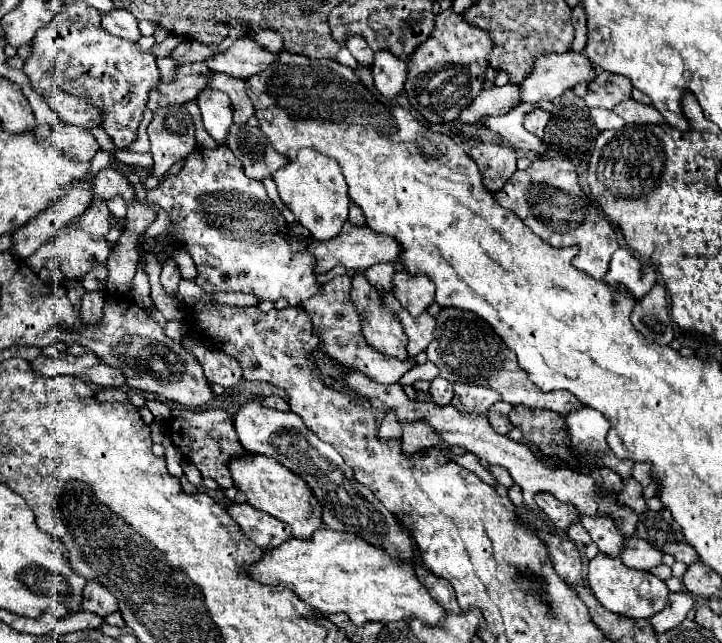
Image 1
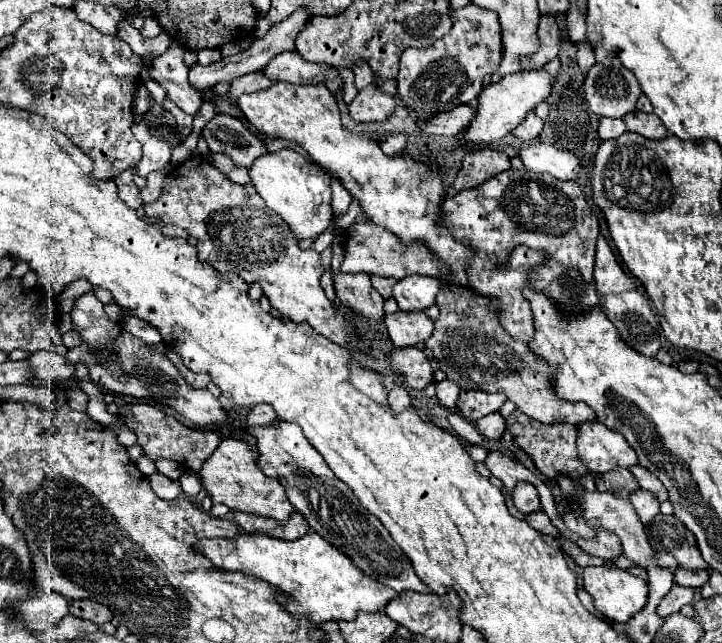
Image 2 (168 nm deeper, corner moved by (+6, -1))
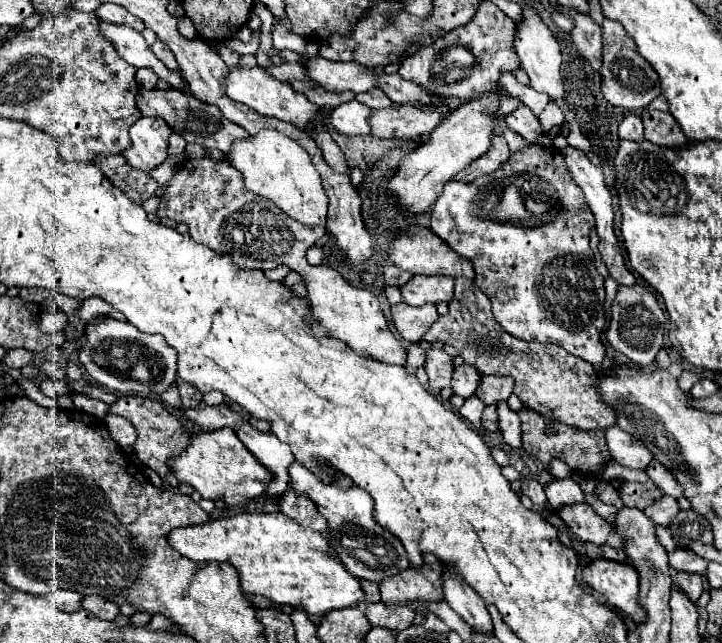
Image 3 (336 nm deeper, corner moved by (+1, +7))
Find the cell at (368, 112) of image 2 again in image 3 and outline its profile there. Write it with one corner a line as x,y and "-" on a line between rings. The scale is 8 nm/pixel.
354,99
350,103
338,105
332,111
330,121
334,129
340,131
342,135
366,135
370,133
370,117
372,109

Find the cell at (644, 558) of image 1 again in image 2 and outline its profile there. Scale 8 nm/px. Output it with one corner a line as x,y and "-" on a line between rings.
597,531
597,535
593,539
579,537
577,547
581,547
589,555
603,557
603,559
615,559
621,555
619,539
613,537
613,533
605,533
605,531

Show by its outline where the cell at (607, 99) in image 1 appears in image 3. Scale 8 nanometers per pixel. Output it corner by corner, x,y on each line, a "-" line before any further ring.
604,19
602,43
604,43
604,49
602,49
602,69
600,69
600,77
602,77
600,91
604,99
610,105
626,111
640,111
648,107
648,103
660,95
660,81
654,69
646,63
646,59
638,57
634,43
626,37
626,31
616,21

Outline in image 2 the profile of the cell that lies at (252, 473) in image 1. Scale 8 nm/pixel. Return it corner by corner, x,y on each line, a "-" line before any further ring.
223,437
223,441
217,445
213,455
205,461
201,471
197,473
203,489
211,495
213,503
223,503
231,511
245,511
255,513
263,517
271,517
277,521
289,519
289,515
295,511
295,507
289,503
283,485
267,477
259,465
257,465
257,449
251,449
245,445
245,441
235,437

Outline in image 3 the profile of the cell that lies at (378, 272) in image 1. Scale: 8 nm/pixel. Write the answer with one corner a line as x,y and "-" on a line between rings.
392,265
384,269
384,283
386,283
386,285
396,285
396,287
400,287
400,285
404,285
410,277
412,277
410,273
406,273
406,271
398,269
398,267
392,267

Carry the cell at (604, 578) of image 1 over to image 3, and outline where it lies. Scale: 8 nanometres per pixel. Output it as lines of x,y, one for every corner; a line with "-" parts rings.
598,559
584,567
582,581
598,593
606,595
612,607
620,607
636,623
644,619
644,609
636,601
640,591
640,575
632,565

